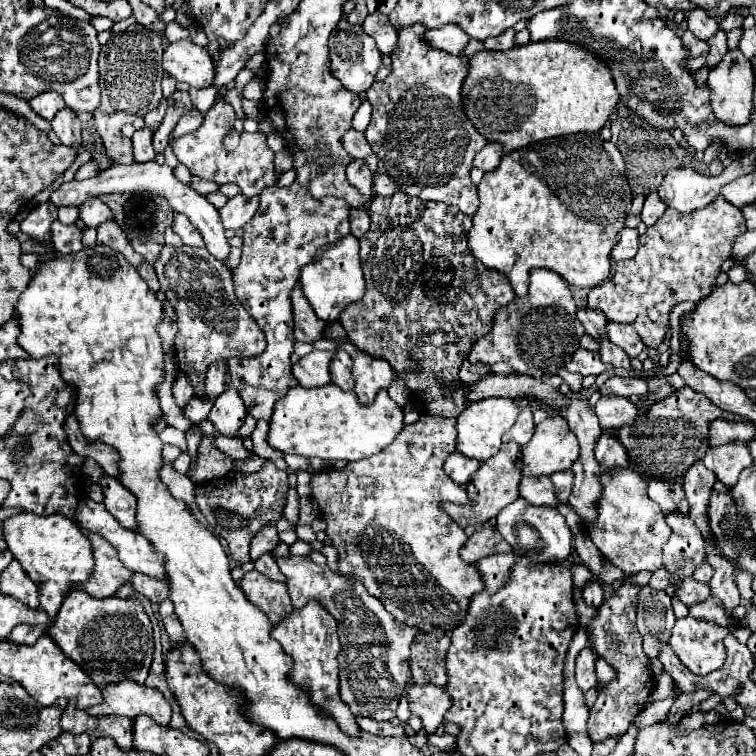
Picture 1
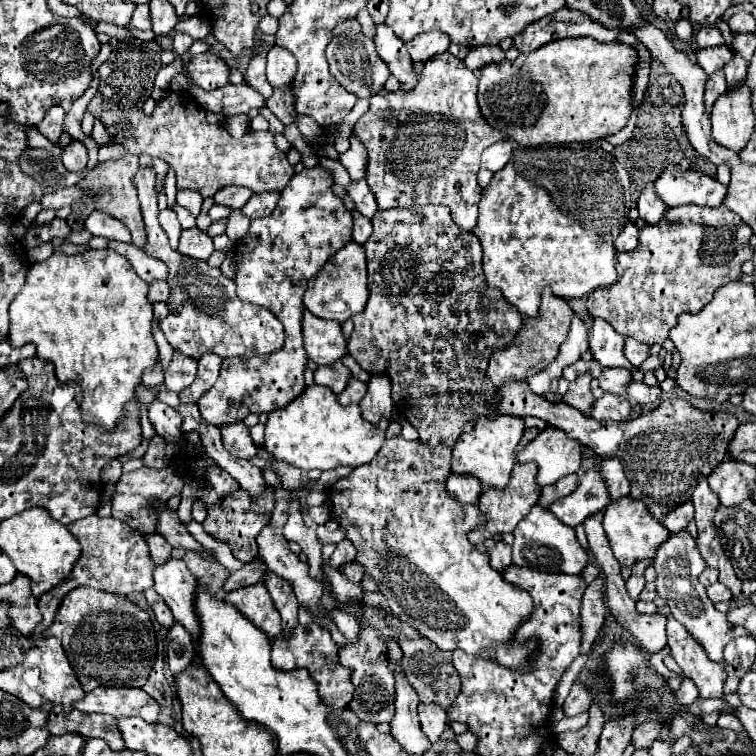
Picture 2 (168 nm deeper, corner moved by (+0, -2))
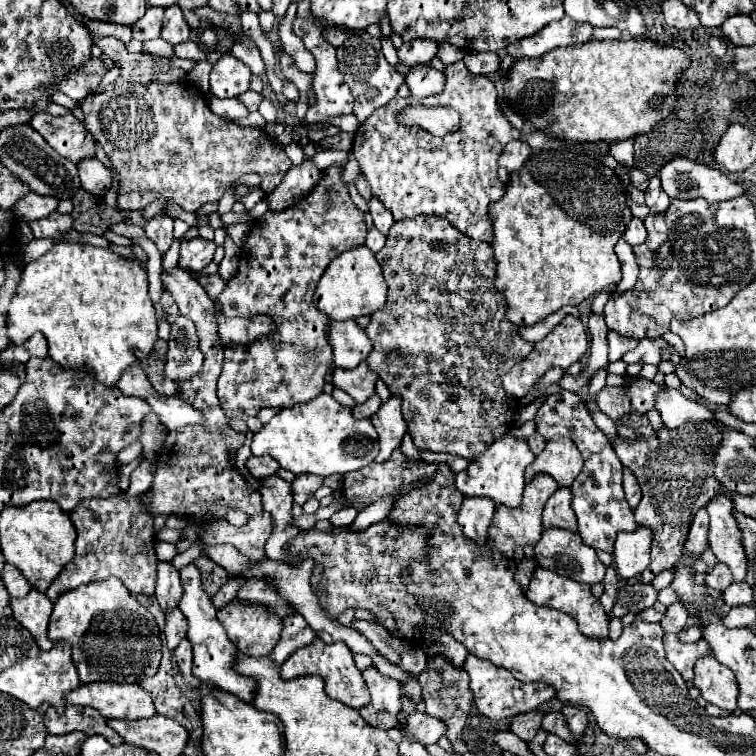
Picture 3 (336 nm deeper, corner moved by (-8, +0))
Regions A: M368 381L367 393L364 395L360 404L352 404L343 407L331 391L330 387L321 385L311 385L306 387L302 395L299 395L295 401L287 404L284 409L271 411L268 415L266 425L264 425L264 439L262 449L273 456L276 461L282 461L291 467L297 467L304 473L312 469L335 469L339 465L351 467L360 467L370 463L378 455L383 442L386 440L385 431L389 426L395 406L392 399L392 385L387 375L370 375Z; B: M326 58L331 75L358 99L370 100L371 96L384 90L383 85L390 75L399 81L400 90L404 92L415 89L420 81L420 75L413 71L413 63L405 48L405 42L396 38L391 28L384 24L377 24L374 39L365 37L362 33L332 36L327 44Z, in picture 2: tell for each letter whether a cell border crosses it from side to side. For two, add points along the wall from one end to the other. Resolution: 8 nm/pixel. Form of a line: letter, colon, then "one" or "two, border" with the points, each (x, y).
A: two, border (360, 404), (361, 415), (369, 422), (378, 423), (383, 418), (389, 420)
B: two, border (374, 39), (375, 49), (390, 74)

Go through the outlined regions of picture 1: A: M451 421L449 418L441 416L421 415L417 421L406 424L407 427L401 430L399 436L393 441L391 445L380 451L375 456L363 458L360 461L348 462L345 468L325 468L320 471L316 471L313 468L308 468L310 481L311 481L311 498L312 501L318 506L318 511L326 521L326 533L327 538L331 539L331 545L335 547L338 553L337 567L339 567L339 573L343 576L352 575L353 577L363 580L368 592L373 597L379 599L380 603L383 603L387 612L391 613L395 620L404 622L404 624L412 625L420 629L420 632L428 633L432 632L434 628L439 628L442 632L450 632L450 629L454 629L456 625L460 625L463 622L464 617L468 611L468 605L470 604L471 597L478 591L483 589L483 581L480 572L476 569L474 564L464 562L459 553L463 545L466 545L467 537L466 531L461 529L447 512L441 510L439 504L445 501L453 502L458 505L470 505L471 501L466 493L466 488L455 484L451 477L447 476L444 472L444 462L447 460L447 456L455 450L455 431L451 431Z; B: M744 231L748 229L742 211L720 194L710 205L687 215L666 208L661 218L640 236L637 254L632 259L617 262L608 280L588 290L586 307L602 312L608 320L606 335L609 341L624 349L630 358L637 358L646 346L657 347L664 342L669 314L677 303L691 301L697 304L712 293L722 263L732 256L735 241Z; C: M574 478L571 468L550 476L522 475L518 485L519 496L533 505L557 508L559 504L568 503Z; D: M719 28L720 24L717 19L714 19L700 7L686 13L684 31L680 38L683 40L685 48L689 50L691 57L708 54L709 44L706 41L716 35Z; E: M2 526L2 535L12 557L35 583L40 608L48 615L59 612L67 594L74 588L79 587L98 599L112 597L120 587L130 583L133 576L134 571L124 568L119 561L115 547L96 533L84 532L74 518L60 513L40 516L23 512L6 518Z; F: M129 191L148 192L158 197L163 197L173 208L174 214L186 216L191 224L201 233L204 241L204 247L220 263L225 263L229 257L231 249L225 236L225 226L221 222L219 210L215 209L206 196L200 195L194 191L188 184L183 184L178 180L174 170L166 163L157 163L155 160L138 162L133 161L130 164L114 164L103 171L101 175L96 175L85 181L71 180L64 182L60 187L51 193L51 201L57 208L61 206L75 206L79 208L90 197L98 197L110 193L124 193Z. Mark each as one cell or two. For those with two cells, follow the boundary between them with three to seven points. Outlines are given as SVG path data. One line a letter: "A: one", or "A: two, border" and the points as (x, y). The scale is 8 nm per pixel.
A: one
B: two, border (608, 321), (628, 323), (645, 346)
C: two, border (550, 476), (549, 478), (558, 504)
D: two, border (684, 27), (687, 27), (699, 39), (705, 42)
E: two, border (86, 532), (92, 548), (93, 568), (90, 576), (78, 586)
F: one

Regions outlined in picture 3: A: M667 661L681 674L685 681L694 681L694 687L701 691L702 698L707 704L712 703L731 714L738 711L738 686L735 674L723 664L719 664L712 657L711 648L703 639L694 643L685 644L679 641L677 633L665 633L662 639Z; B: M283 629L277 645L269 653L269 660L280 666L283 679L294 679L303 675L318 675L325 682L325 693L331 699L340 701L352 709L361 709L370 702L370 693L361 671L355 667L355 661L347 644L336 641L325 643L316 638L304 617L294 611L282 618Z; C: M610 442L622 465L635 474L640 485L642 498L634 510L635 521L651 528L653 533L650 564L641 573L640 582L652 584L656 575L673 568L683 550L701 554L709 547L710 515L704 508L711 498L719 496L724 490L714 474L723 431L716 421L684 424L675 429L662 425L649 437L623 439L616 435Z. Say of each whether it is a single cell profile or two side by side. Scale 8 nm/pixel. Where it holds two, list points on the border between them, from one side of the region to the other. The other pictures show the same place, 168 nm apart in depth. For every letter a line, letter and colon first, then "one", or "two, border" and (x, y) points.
A: two, border (710, 654), (703, 655), (693, 665), (692, 680)
B: two, border (315, 638), (308, 644), (297, 648), (280, 666)
C: two, border (703, 508), (690, 520), (683, 542), (684, 549)

